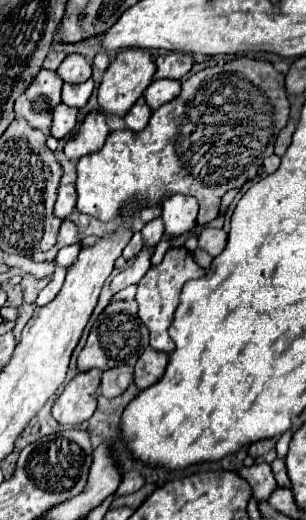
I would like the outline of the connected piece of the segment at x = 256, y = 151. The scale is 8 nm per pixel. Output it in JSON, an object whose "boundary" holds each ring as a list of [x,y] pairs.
{"boundary":[[[247,56],[243,58],[237,58],[233,62],[227,62],[223,66],[213,66],[213,68],[205,68],[197,74],[193,74],[191,78],[187,78],[183,84],[181,84],[181,94],[169,102],[169,104],[163,104],[161,108],[157,108],[151,118],[149,118],[149,124],[141,130],[141,132],[133,132],[133,130],[115,130],[115,132],[109,132],[107,136],[107,142],[101,150],[93,152],[93,154],[87,154],[83,158],[79,158],[77,162],[77,182],[75,182],[75,188],[77,188],[77,210],[97,210],[97,216],[99,220],[107,222],[107,220],[113,220],[121,206],[129,200],[139,200],[143,202],[145,206],[151,206],[155,202],[161,202],[167,194],[189,194],[189,196],[195,196],[199,200],[199,212],[197,216],[197,224],[203,226],[203,224],[209,224],[213,222],[217,216],[219,216],[219,208],[221,208],[221,198],[227,190],[231,188],[241,188],[245,182],[253,180],[257,176],[257,170],[261,166],[261,162],[273,154],[273,146],[275,146],[275,140],[277,140],[277,134],[285,128],[287,120],[289,120],[289,100],[287,100],[287,94],[283,90],[283,80],[285,76],[281,72],[277,72],[273,68],[273,64],[265,62],[265,60],[251,60]]]}

